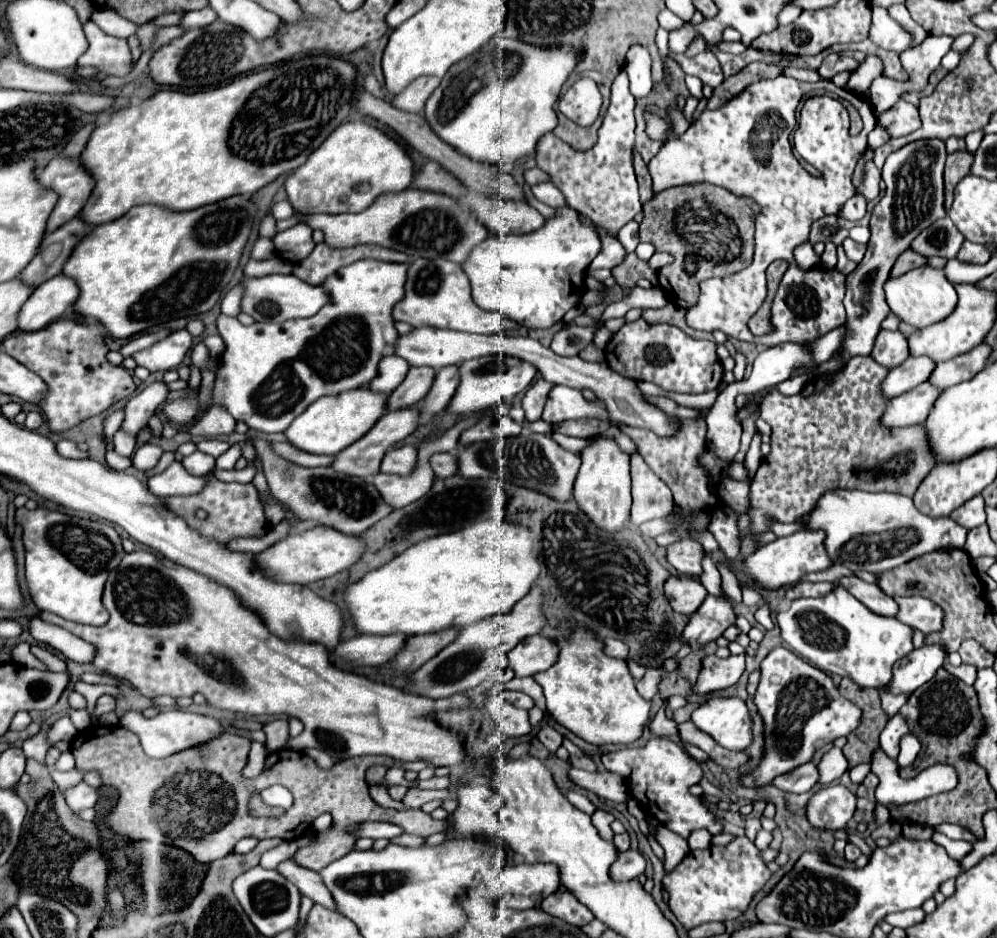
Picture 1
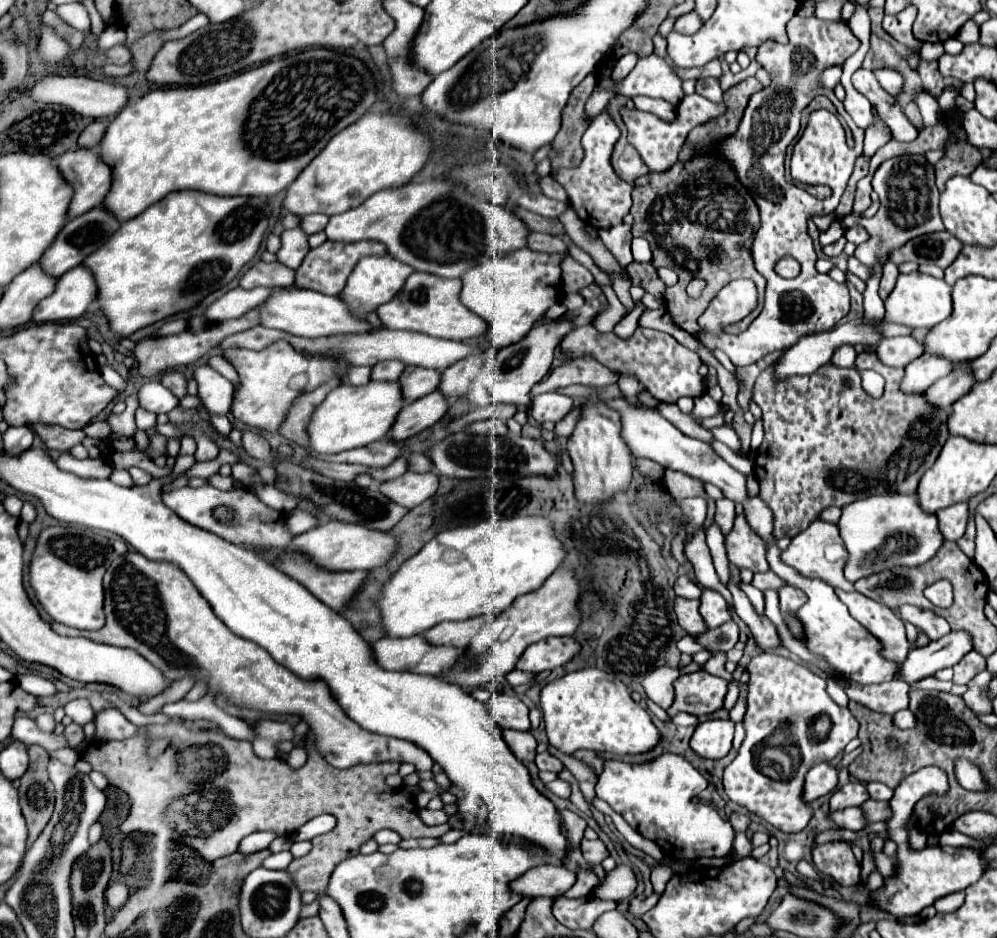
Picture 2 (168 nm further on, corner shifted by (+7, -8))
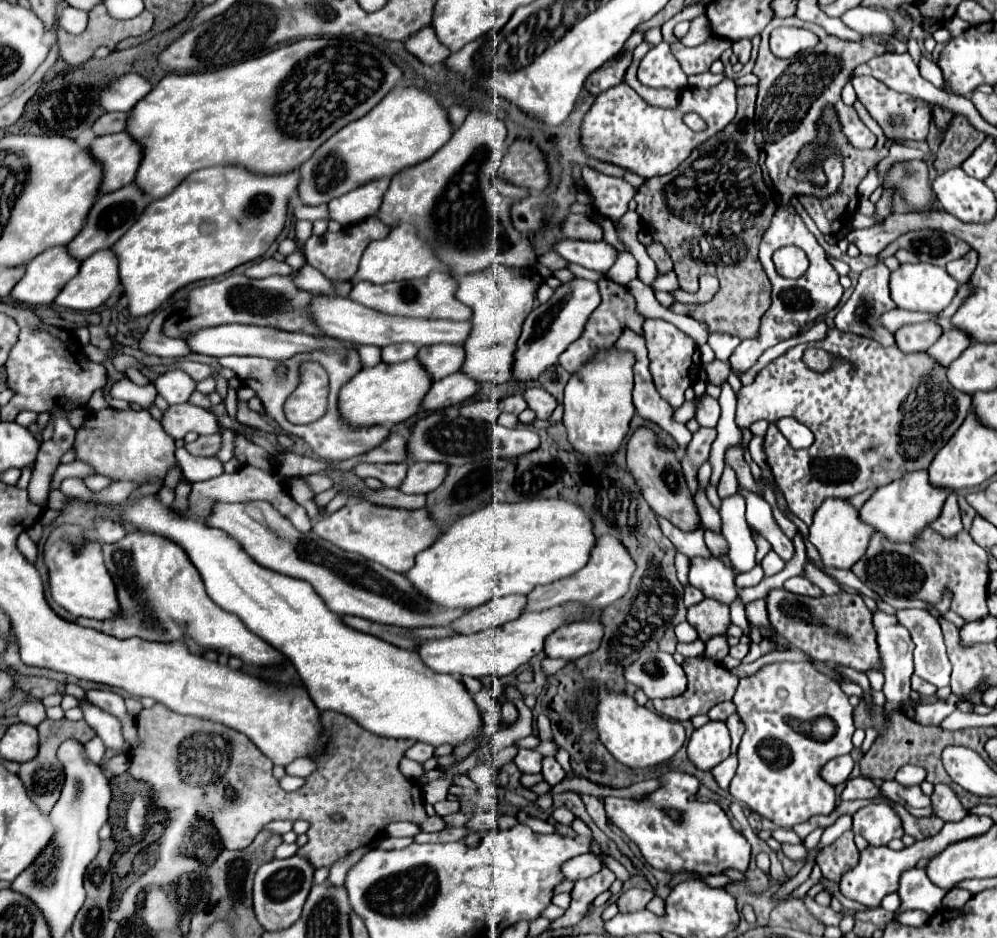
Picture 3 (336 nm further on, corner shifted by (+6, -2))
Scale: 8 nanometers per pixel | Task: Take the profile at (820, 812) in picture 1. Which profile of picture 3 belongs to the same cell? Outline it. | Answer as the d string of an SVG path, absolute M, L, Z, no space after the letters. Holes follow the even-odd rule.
M866 805L852 815L852 831L862 835L870 845L886 845L890 839L902 837L900 817L890 805Z

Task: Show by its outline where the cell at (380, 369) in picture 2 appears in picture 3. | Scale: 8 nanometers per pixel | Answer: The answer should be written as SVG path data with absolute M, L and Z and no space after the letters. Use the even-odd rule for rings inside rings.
M400 343L400 345L386 345L382 349L382 361L384 363L402 363L408 359L416 357L418 347L410 345L410 343Z

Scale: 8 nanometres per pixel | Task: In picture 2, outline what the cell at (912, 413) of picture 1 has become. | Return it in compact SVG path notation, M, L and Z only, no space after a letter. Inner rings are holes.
M961 363L961 367L953 369L947 377L935 381L927 391L925 397L939 407L949 407L955 403L955 399L963 397L965 393L969 393L975 385L975 377L971 377L971 369L969 363Z

